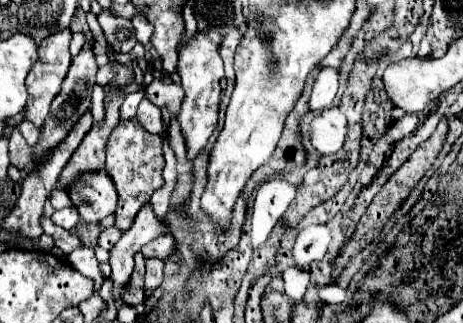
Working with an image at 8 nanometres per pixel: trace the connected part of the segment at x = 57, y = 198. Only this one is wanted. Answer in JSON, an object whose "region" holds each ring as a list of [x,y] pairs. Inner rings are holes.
{"region":[[[55,189],[55,191],[51,193],[51,205],[53,205],[53,209],[63,209],[63,207],[71,205],[71,199],[67,197],[67,193],[65,193],[65,191]]]}

